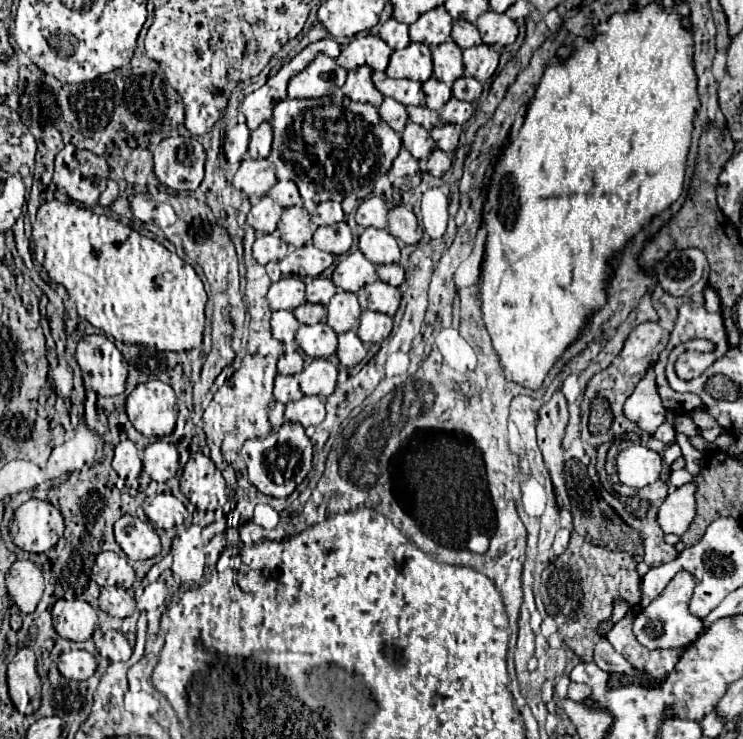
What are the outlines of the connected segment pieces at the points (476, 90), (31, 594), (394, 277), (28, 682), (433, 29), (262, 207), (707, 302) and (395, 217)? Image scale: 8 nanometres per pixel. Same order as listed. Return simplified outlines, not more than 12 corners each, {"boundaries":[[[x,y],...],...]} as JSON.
{"boundaries":[[[458,78],[452,96],[474,102],[482,94],[476,78]],[[16,560],[6,588],[20,612],[36,610],[44,592],[40,568]],[[400,264],[378,266],[378,278],[390,286],[404,282]],[[30,648],[8,664],[8,692],[20,714],[40,708]],[[444,6],[410,24],[410,40],[428,46],[446,42],[452,18]],[[262,196],[248,212],[256,232],[274,232],[282,206]],[[710,286],[704,290],[708,312],[720,312],[720,298]],[[406,206],[388,212],[388,232],[404,244],[422,238],[416,214]]]}

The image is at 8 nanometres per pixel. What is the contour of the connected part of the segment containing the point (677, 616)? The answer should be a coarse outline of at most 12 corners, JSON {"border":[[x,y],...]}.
{"border":[[682,570],[636,614],[646,648],[684,648],[702,634],[688,610],[694,578]]}

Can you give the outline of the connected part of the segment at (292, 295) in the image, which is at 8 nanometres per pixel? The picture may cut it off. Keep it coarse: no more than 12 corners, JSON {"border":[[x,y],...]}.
{"border":[[282,278],[268,290],[272,310],[294,310],[304,302],[304,282]]}

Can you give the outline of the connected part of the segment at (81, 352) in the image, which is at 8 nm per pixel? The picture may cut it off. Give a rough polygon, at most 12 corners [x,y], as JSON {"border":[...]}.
{"border":[[104,334],[84,336],[76,362],[86,388],[124,392],[128,364]]}

